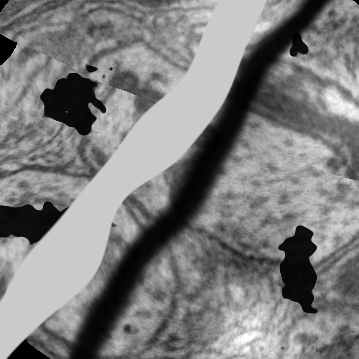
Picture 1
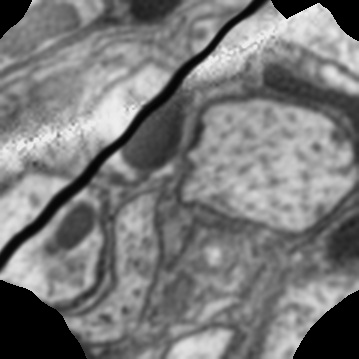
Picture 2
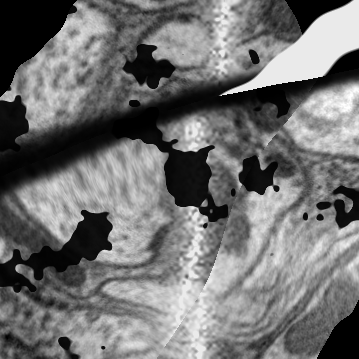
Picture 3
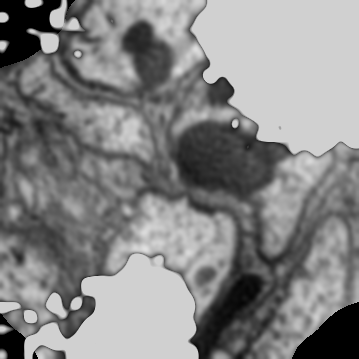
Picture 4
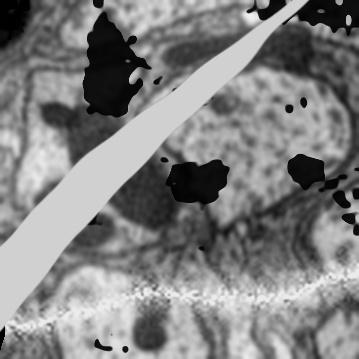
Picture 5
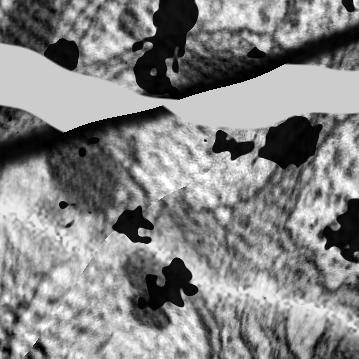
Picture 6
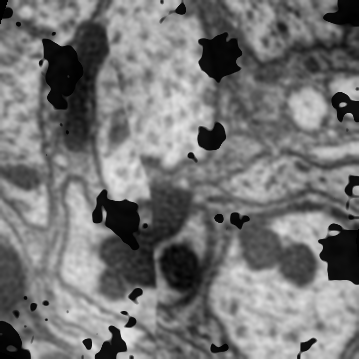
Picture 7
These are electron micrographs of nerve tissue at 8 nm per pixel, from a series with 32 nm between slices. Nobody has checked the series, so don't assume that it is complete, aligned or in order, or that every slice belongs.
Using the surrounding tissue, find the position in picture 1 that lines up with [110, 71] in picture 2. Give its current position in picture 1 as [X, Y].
[96, 39]

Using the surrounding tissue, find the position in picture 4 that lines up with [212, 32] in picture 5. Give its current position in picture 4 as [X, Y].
[237, 326]

